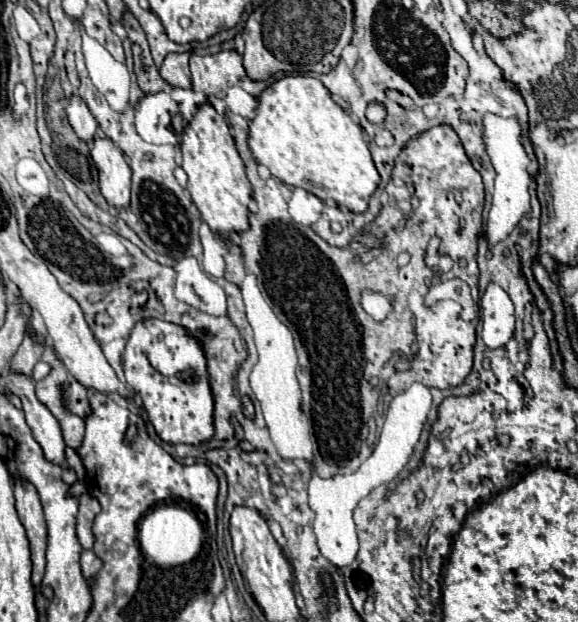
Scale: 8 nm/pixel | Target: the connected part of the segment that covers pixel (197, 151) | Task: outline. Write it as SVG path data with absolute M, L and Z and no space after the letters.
M203 102L189 120L181 136L181 154L181 166L189 176L187 190L199 208L201 218L211 226L211 230L223 238L229 230L247 230L247 204L251 200L251 184L247 180L243 160L235 148L233 136L229 134L225 116L219 114L213 104Z

